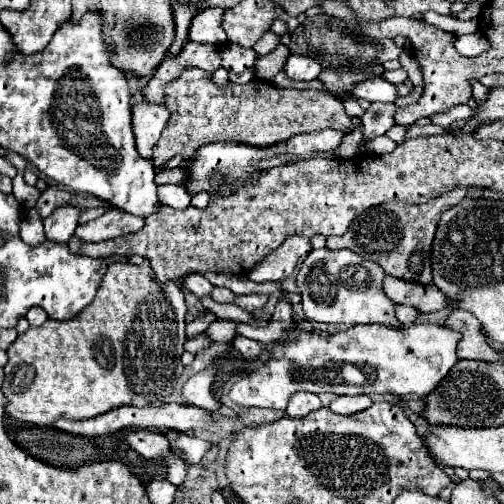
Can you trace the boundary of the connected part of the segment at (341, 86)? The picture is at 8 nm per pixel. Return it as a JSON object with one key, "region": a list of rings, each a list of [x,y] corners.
{"region":[[[371,66],[363,72],[351,72],[351,70],[337,70],[337,68],[325,68],[321,70],[321,76],[317,76],[317,80],[321,80],[325,84],[325,88],[339,100],[345,100],[351,96],[351,90],[355,84],[371,78],[371,76],[381,76],[385,70],[383,66]]]}

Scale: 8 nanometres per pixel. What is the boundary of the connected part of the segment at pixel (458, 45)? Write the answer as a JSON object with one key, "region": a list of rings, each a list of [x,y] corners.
{"region":[[[481,32],[467,34],[467,36],[457,36],[455,38],[455,50],[461,52],[463,56],[479,56],[479,54],[489,50],[489,40]]]}

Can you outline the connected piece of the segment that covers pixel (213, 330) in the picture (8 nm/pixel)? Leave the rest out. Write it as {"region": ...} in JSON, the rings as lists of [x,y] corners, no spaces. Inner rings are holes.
{"region":[[[209,324],[209,328],[205,332],[209,334],[211,340],[231,340],[235,336],[235,326],[213,326],[213,324]]]}

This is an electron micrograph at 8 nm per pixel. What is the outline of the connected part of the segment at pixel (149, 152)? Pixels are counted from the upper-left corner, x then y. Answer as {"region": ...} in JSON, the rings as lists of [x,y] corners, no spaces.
{"region":[[[141,100],[131,112],[131,124],[135,134],[135,148],[141,158],[153,158],[153,146],[161,138],[165,124],[169,122],[169,110],[165,106],[149,104]]]}

